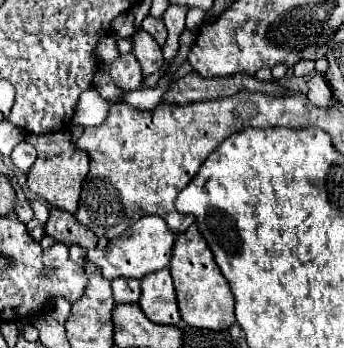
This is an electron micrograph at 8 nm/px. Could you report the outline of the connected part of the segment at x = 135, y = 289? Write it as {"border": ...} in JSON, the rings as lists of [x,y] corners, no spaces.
{"border":[[[127,278],[113,280],[111,288],[113,288],[113,298],[117,304],[135,304],[141,296],[141,282],[133,282]]]}

